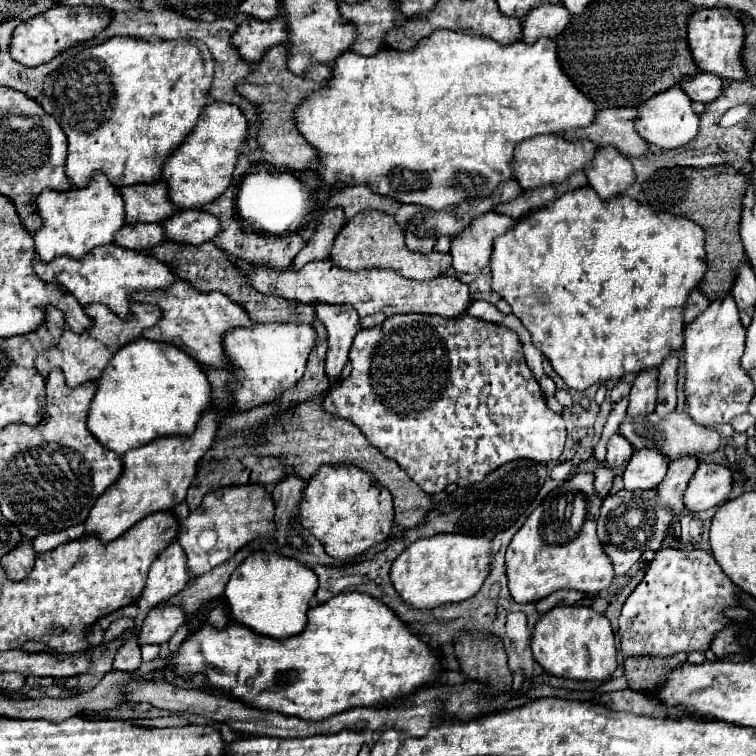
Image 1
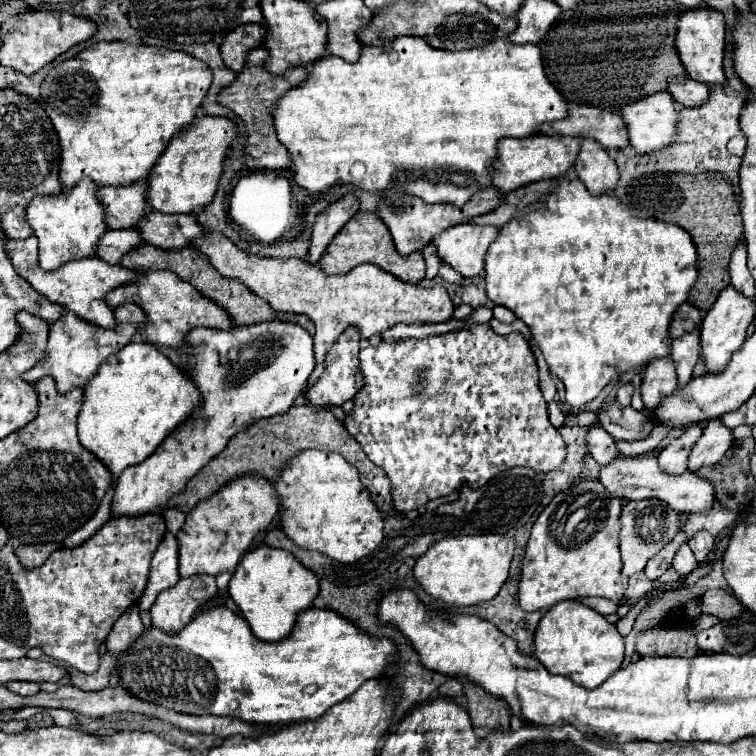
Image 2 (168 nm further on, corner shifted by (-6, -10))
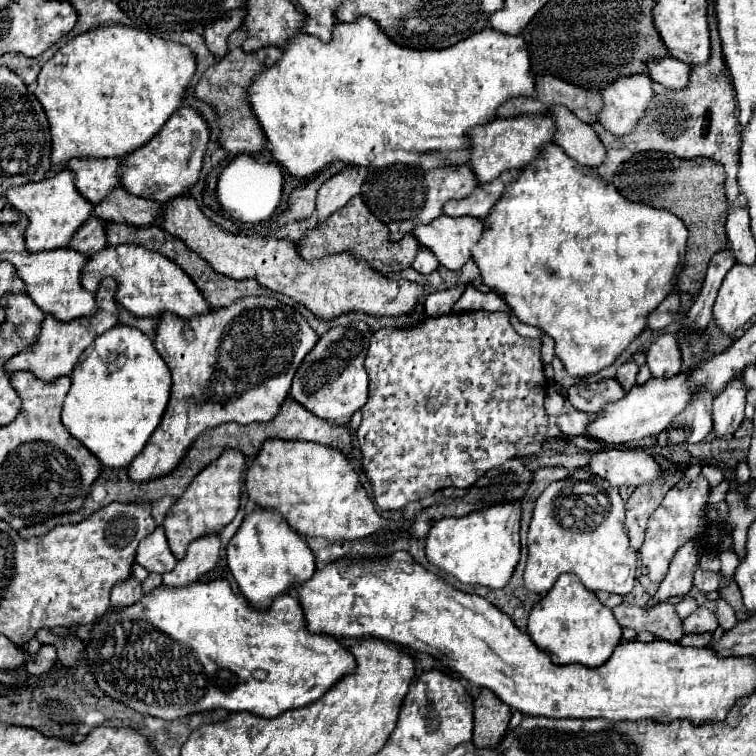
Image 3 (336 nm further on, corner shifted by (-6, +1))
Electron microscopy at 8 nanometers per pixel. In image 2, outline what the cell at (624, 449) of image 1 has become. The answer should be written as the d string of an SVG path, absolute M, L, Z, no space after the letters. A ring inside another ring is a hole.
M599 426L589 428L585 442L587 442L589 454L591 454L599 464L609 464L609 460L619 458L617 448L615 448L615 440L613 440L603 428L599 428Z

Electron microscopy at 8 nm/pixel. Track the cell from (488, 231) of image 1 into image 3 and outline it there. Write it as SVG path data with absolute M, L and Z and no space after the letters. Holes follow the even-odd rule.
M441 215L429 225L417 225L413 235L423 247L435 253L443 267L455 271L471 259L471 247L477 245L483 225L485 223L475 217Z

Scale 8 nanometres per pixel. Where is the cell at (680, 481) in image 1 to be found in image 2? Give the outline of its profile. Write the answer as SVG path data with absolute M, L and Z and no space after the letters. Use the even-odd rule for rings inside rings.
M721 418L709 420L707 428L703 430L703 436L695 444L691 456L689 456L689 470L697 470L701 466L717 464L725 452L733 444L733 430L721 424Z

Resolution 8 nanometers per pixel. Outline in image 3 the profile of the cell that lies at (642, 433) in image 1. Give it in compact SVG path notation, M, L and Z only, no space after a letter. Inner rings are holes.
M603 379L591 385L573 385L567 391L567 397L577 411L583 411L587 415L597 415L601 413L601 407L605 407L607 403L625 397L625 391L615 379Z

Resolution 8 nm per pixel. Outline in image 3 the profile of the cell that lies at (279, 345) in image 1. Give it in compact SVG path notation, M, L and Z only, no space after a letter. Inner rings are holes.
M245 297L229 307L211 309L209 313L197 315L193 319L179 319L171 313L165 313L159 321L153 343L173 375L171 399L159 427L149 437L145 449L131 461L129 479L141 483L171 473L181 463L181 457L185 457L185 449L189 449L189 445L193 445L193 441L211 427L231 421L239 425L249 425L255 421L271 421L279 413L285 397L289 395L297 367L301 365L309 349L313 349L317 339L319 337L309 327L307 319L275 297ZM183 325L189 325L195 331L193 341L185 341L181 337Z

